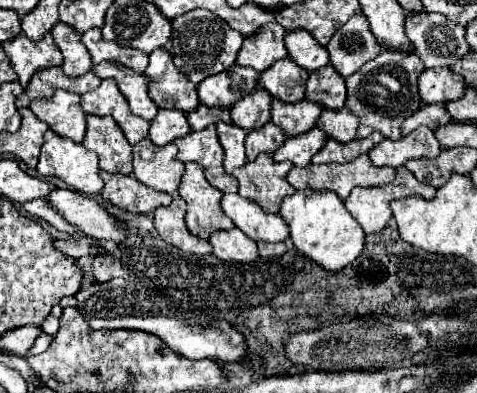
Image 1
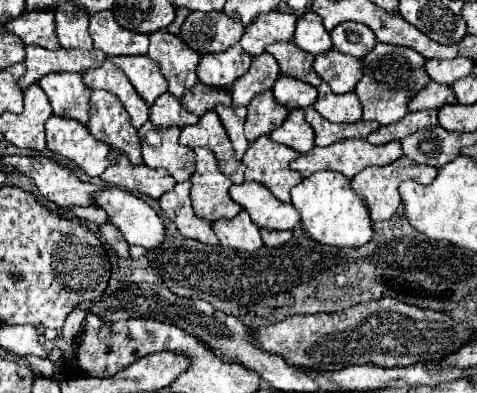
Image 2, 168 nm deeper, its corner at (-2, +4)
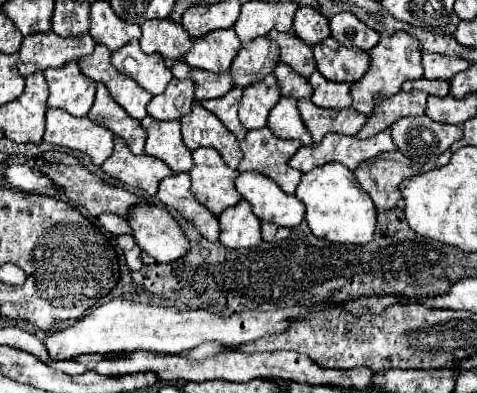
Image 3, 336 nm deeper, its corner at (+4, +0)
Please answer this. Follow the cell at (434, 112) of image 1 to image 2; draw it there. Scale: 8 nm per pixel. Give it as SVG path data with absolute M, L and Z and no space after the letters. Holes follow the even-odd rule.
M430 82L424 90L420 90L412 98L408 108L410 108L410 112L420 112L420 110L430 110L430 108L438 110L440 106L446 106L446 104L456 104L452 88L444 86L444 84Z

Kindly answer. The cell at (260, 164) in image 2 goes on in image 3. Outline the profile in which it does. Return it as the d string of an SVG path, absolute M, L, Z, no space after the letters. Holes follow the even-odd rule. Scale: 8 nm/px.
M270 128L248 130L246 138L240 142L244 158L238 166L240 172L256 170L270 176L286 194L294 194L296 186L300 184L302 172L288 166L292 154L300 148L300 142L274 138Z

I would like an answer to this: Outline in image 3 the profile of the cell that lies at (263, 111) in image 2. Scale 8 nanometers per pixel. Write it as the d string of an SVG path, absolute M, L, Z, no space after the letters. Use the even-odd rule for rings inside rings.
M268 74L262 82L254 82L254 86L246 86L238 106L238 116L244 128L254 130L266 126L268 112L278 102L278 98L280 90L274 74Z

